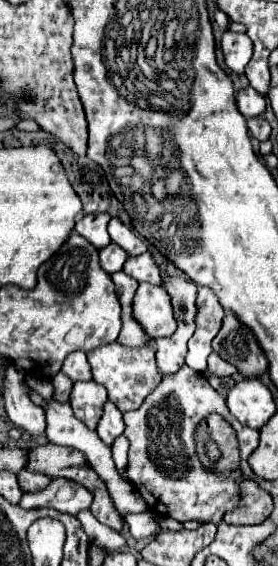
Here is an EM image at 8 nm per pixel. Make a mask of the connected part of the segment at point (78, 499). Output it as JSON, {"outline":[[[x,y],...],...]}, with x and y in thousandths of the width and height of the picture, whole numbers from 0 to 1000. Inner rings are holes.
{"outline":[[[191,846],[162,867],[140,871],[90,871],[76,878],[76,896],[119,899],[119,896],[183,896],[234,906],[284,906],[291,899],[320,899],[335,889],[327,867],[313,867],[299,857],[277,857],[255,846]]]}

